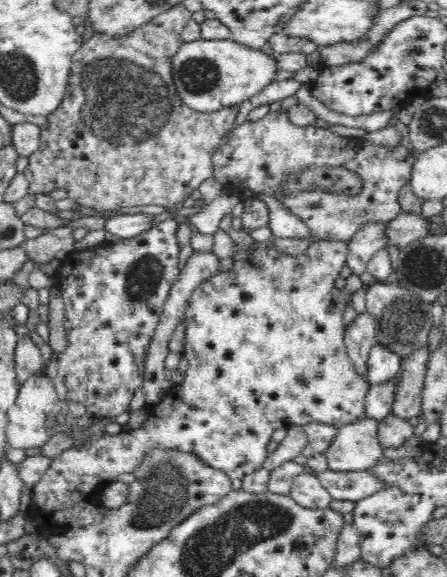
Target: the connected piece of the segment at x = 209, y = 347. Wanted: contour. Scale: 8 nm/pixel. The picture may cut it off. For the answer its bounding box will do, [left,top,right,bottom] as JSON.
[24,238,370,536]

